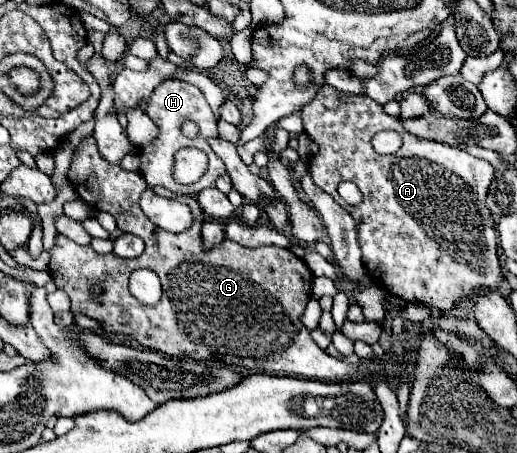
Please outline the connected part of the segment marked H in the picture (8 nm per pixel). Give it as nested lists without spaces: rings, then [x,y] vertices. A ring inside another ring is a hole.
[[[169,79],[169,81],[163,81],[153,93],[151,97],[147,99],[145,103],[145,113],[151,117],[151,121],[155,121],[155,125],[159,127],[159,135],[148,146],[139,150],[138,156],[141,161],[141,167],[139,167],[139,173],[143,175],[143,179],[147,181],[149,187],[153,185],[161,185],[161,187],[167,187],[169,191],[173,191],[175,195],[191,195],[195,197],[201,189],[205,187],[215,187],[215,179],[225,175],[227,169],[225,169],[225,163],[213,153],[211,145],[209,145],[209,139],[215,139],[219,137],[217,133],[217,119],[213,117],[213,111],[209,107],[209,103],[205,101],[203,93],[195,87],[195,85],[189,85],[185,81],[179,81],[179,79]],[[185,121],[193,121],[197,127],[199,127],[199,135],[195,139],[189,139],[189,137],[183,137],[181,133],[181,125]],[[183,147],[197,147],[197,149],[203,149],[209,157],[209,173],[207,173],[207,179],[199,179],[197,183],[193,183],[191,187],[179,187],[171,173],[173,173],[173,155],[183,149]]]

